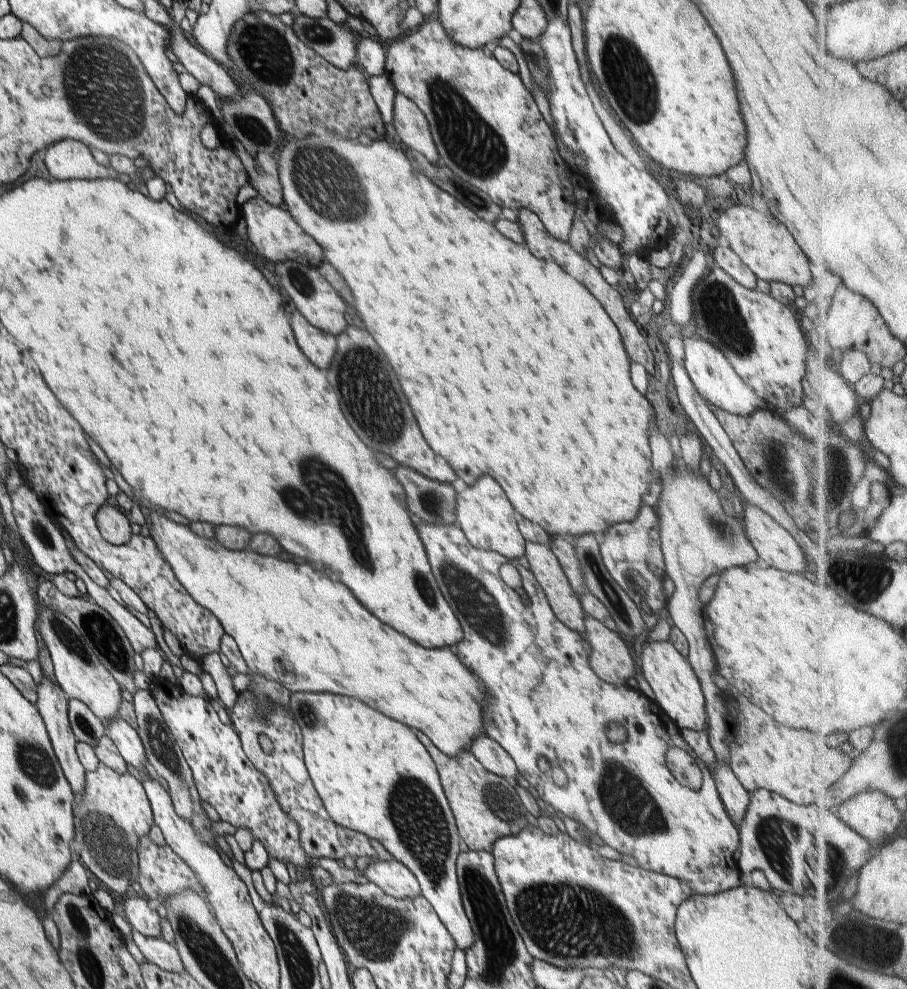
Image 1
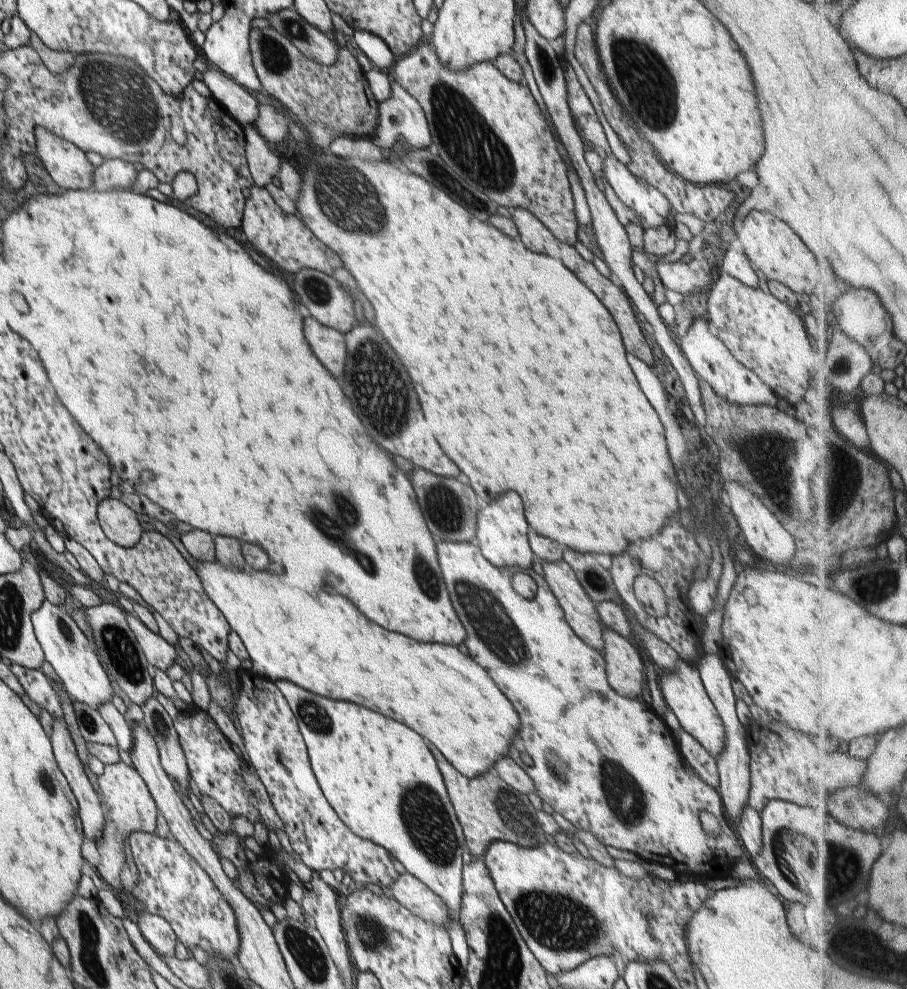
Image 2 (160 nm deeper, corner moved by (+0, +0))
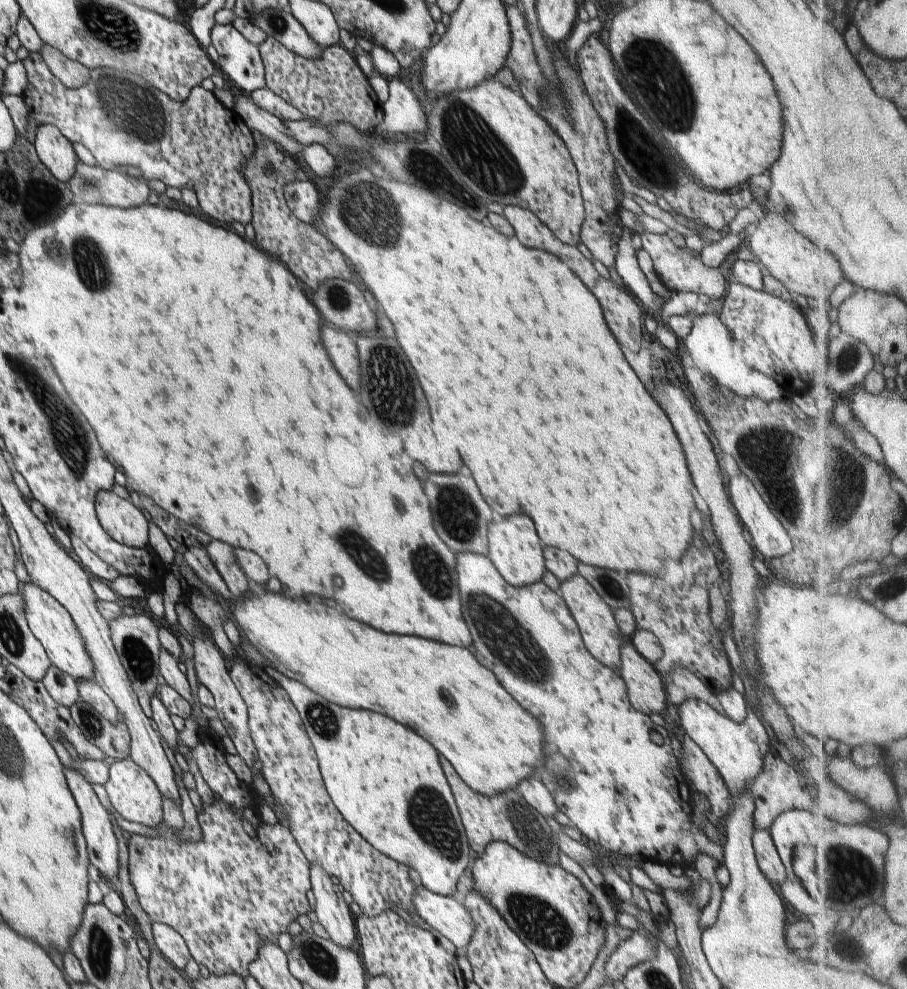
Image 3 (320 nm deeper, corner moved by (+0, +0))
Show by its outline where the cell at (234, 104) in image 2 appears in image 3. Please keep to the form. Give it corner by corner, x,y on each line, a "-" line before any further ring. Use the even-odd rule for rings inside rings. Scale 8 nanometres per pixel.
239,95
238,97
234,96
234,100
234,111
240,115
251,131
267,136
271,141
280,144
286,152
290,152
296,158
302,158
302,145
289,136
288,128
284,126
283,120
258,108
251,98

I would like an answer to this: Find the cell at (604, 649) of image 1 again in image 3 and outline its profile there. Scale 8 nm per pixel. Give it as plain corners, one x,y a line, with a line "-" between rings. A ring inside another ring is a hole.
629,640
620,648
618,674
626,684
630,704
645,715
671,709
662,676
637,650

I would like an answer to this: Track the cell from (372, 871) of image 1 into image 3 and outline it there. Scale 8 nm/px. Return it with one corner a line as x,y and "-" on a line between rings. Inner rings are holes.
421,884
415,886
411,899
414,910
416,910
420,919
428,923
428,926
446,936
458,951
464,951
468,947
470,938
474,934
474,922
472,922
470,912
466,912
464,906
462,906
460,898
432,893

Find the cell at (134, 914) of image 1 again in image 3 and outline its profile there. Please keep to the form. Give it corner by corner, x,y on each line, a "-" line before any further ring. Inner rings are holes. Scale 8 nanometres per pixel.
152,922
152,933
156,948
176,969
183,973
188,965
191,954
182,936
163,923

